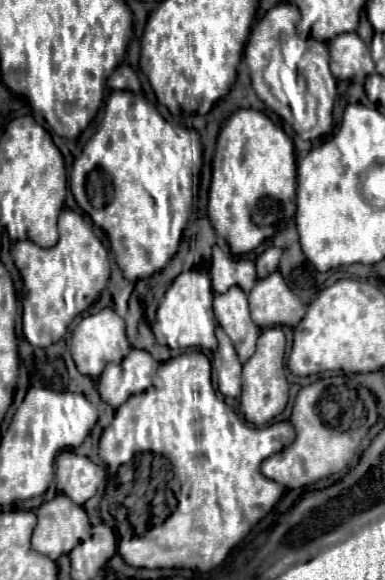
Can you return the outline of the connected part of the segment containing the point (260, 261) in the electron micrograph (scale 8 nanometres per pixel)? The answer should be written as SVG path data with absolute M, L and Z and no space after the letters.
M270 247L270 249L266 249L266 251L256 259L258 277L260 277L260 279L264 279L266 275L274 273L274 271L278 269L280 257L282 257L282 249L280 249L280 247Z

